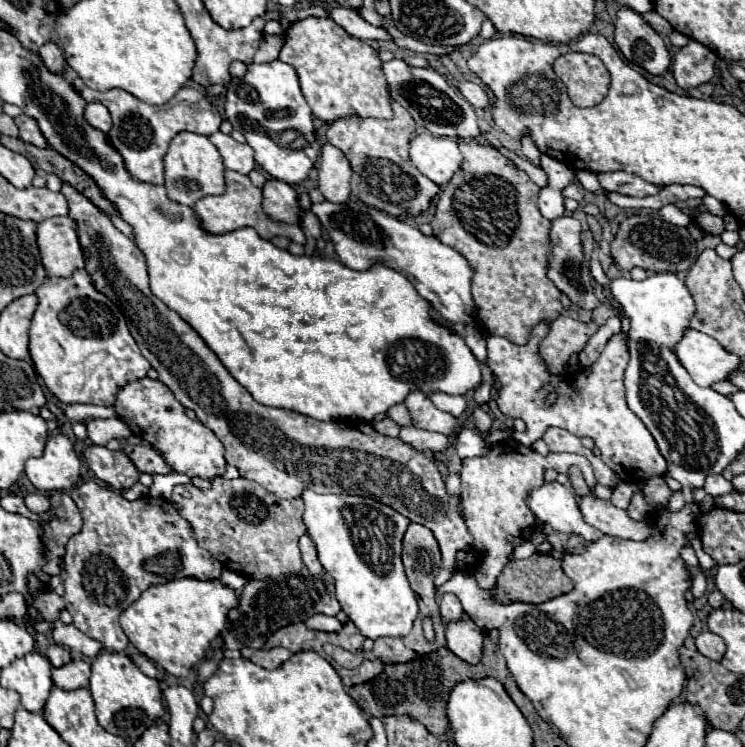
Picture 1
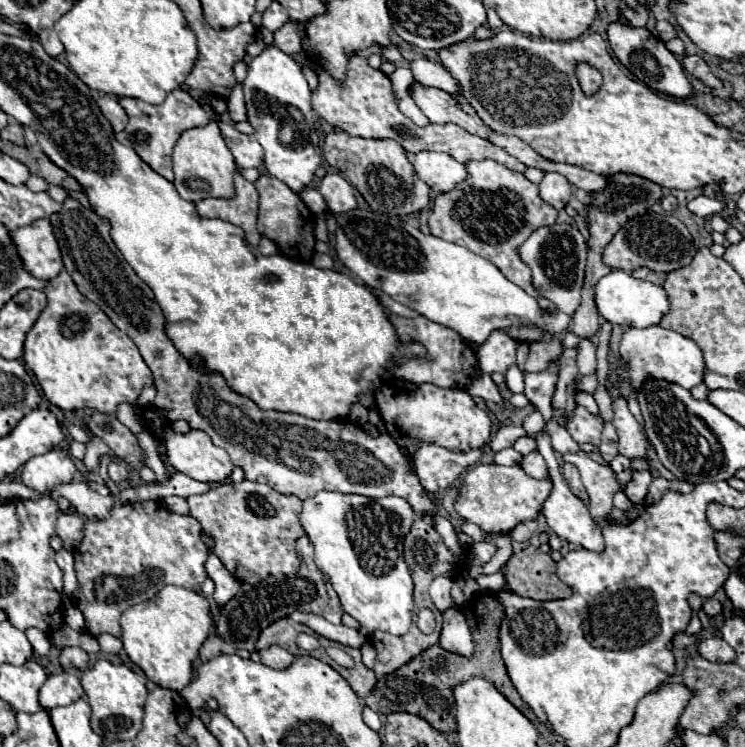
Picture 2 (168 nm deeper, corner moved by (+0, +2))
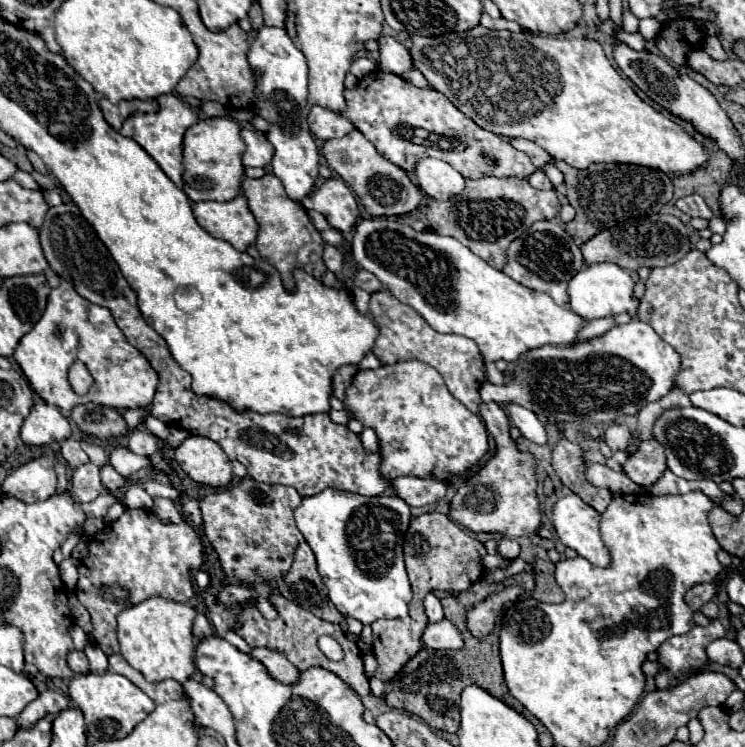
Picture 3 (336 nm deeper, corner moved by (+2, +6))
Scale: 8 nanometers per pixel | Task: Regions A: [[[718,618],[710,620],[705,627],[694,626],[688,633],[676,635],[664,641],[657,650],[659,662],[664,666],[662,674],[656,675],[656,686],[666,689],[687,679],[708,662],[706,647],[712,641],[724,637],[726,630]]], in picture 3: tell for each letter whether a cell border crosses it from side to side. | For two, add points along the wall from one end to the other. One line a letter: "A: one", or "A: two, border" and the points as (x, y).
A: one

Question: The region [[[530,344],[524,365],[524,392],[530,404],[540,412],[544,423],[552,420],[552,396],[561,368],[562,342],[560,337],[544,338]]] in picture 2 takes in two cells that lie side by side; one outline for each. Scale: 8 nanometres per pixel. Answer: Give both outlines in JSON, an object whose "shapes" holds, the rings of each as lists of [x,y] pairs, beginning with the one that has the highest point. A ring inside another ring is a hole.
{"shapes":[[[[548,337],[529,344],[530,353],[528,354],[528,359],[526,359],[526,364],[524,365],[524,370],[527,373],[544,371],[544,369],[548,367],[550,360],[560,358],[562,352],[564,352],[562,350],[560,337]]],[[[560,358],[550,360],[548,367],[538,373],[524,373],[524,392],[530,404],[540,412],[544,423],[552,420],[552,396],[554,395],[561,368]]]]}

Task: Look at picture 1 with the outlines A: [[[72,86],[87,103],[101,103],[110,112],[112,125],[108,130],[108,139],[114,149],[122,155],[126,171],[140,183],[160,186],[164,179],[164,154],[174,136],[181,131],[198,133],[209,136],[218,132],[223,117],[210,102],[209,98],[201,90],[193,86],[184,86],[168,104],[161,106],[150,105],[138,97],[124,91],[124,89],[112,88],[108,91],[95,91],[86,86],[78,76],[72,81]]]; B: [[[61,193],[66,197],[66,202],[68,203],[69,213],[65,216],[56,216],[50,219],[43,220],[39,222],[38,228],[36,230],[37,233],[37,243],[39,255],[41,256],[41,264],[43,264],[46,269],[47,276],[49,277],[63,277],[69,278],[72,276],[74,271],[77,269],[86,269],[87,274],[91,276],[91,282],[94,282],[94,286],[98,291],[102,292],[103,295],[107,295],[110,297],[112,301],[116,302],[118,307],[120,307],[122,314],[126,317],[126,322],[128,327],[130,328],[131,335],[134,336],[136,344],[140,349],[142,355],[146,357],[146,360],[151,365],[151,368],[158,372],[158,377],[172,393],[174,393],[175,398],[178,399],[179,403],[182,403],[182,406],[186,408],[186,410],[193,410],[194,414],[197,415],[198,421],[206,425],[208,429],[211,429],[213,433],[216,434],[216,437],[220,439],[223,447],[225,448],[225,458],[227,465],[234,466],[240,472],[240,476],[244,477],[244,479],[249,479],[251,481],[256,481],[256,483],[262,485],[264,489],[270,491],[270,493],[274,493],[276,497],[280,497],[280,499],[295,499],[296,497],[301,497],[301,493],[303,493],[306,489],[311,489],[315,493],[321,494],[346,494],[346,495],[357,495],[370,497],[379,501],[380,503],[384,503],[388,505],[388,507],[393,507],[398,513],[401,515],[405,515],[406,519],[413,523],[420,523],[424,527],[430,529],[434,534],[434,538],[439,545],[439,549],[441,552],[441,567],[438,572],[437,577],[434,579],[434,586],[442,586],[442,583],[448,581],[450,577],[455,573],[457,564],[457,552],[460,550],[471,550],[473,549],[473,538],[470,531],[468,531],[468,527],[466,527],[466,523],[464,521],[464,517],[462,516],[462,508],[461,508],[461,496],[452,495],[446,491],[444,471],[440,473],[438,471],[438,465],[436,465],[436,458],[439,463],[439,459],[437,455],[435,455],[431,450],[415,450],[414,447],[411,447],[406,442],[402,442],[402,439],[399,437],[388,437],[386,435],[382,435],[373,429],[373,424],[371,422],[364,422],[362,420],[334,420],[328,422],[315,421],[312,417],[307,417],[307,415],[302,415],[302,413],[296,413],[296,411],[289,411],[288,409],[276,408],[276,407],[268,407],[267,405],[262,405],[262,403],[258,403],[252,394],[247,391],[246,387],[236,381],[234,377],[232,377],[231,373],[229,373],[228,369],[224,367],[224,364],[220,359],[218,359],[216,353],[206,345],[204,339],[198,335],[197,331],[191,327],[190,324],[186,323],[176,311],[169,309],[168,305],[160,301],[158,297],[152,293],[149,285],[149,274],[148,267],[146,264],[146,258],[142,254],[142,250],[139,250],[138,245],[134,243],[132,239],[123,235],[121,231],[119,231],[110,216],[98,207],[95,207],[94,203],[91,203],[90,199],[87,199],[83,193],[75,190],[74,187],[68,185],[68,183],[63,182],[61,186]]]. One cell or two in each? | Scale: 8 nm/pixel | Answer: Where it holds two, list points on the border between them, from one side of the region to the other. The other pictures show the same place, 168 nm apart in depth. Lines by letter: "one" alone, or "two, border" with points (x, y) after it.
A: one
B: two, border (67, 215), (74, 220), (77, 239), (85, 261), (85, 268)

